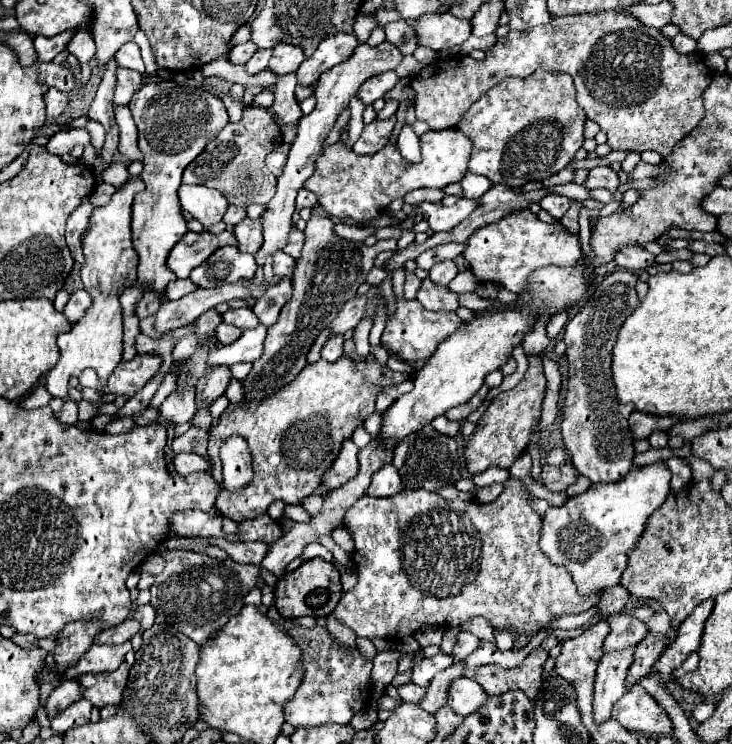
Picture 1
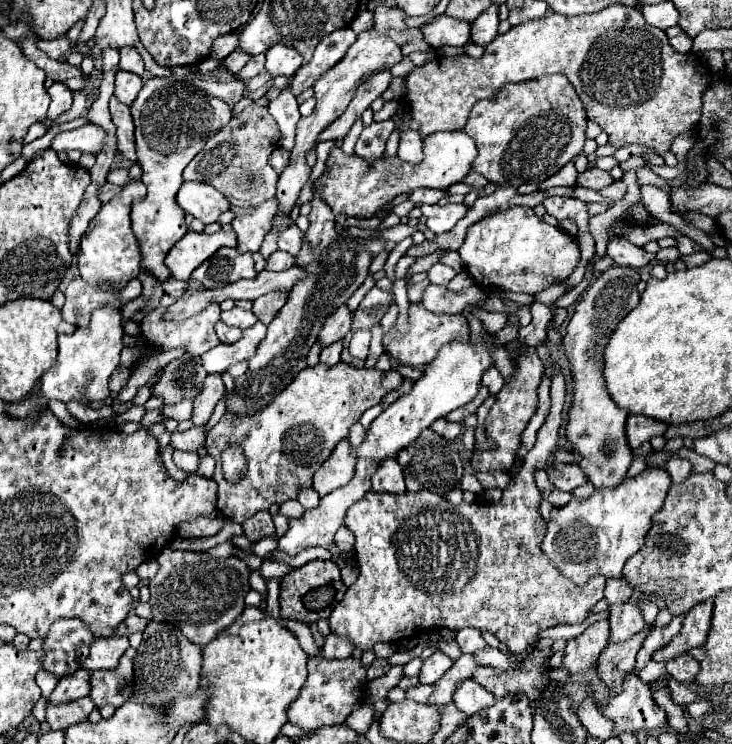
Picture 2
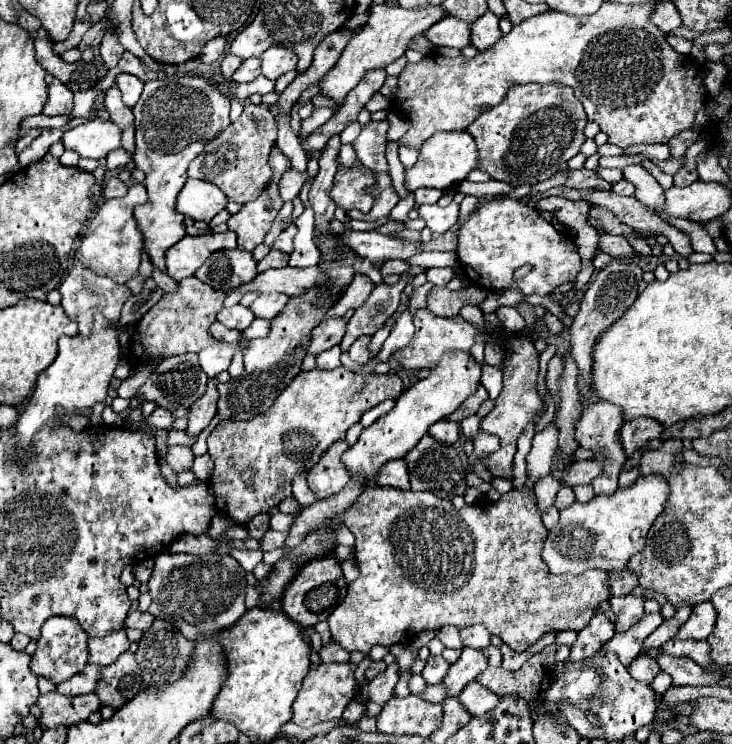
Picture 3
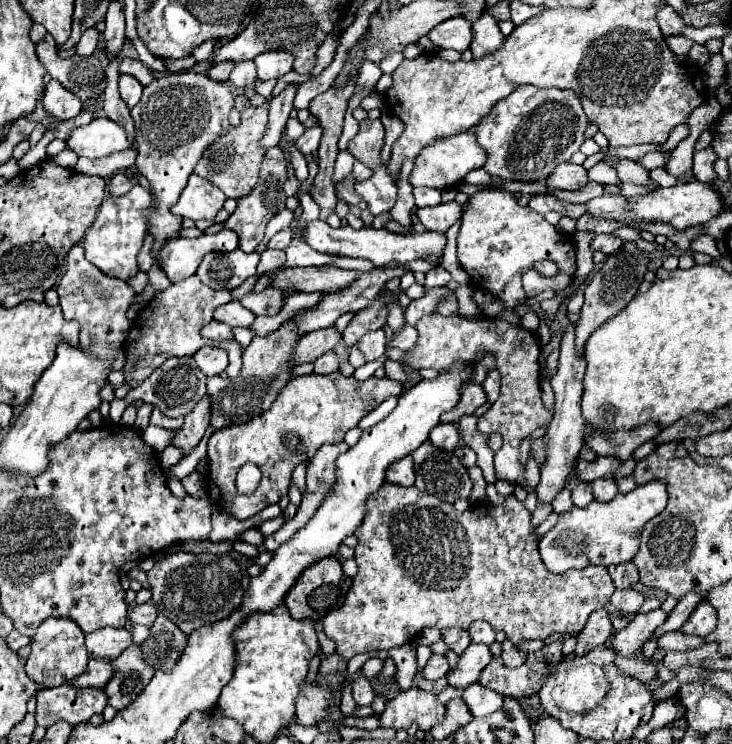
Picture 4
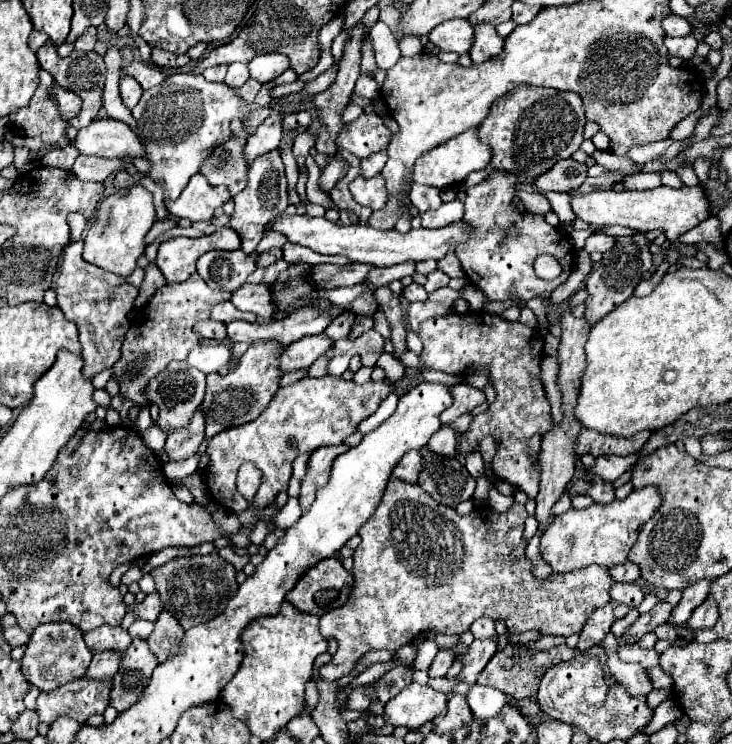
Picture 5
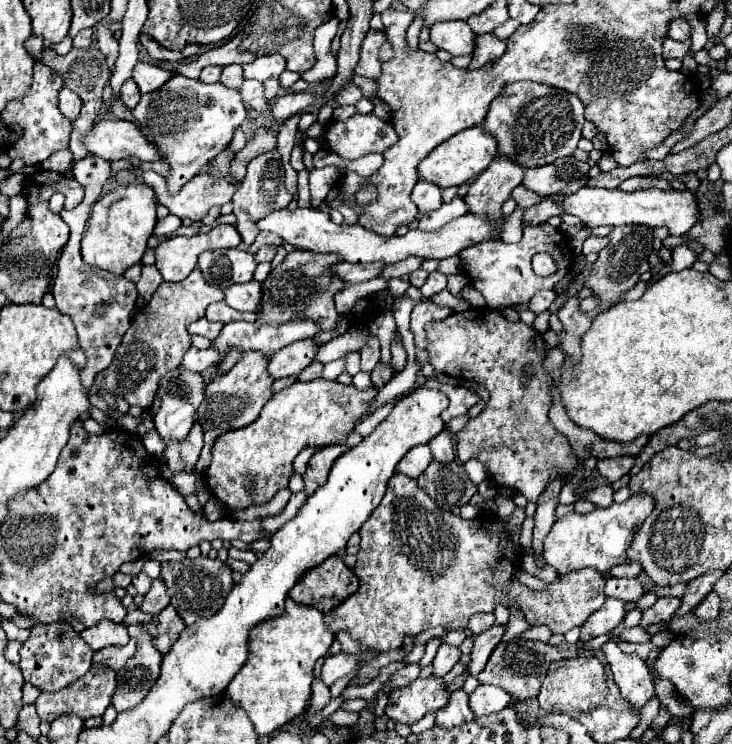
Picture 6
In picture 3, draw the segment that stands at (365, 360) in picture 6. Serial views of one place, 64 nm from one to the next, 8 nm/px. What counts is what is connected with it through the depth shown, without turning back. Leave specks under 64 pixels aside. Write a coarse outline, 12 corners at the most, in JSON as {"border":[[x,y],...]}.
{"border":[[382,329],[370,336],[368,352],[378,354],[390,330]]}

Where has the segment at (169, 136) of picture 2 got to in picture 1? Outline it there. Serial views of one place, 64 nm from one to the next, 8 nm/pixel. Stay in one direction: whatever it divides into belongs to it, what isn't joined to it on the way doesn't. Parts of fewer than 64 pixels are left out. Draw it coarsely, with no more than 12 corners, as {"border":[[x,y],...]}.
{"border":[[154,82],[128,108],[144,154],[138,286],[164,296],[188,232],[182,172],[228,124],[202,88]]}

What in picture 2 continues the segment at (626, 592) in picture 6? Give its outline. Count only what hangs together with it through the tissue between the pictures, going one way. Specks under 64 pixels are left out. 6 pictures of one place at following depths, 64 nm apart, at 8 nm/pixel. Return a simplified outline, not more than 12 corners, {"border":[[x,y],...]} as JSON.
{"border":[[634,602],[610,606],[610,640],[642,630],[642,610]]}

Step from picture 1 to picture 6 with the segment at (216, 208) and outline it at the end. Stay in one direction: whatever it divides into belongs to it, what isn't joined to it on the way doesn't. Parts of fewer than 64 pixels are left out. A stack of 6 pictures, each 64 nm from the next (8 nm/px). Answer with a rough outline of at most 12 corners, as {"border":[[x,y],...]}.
{"border":[[142,172],[154,200],[178,218],[200,220],[232,200],[236,184],[194,176],[170,194],[156,172]]}

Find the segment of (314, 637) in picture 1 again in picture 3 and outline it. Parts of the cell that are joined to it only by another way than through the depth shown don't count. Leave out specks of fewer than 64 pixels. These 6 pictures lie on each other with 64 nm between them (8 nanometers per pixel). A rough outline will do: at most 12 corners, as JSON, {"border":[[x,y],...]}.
{"border":[[350,662],[312,666],[292,722],[340,720],[356,692]]}

